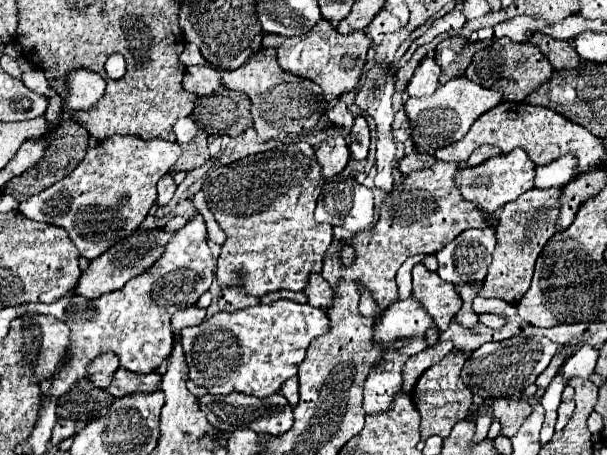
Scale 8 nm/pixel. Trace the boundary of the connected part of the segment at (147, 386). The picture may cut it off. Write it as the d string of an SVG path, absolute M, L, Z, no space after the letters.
M118 368L112 384L108 386L108 392L114 398L124 398L124 396L130 396L130 394L136 394L136 392L150 394L154 390L160 390L160 374L158 372L134 374L126 368Z

